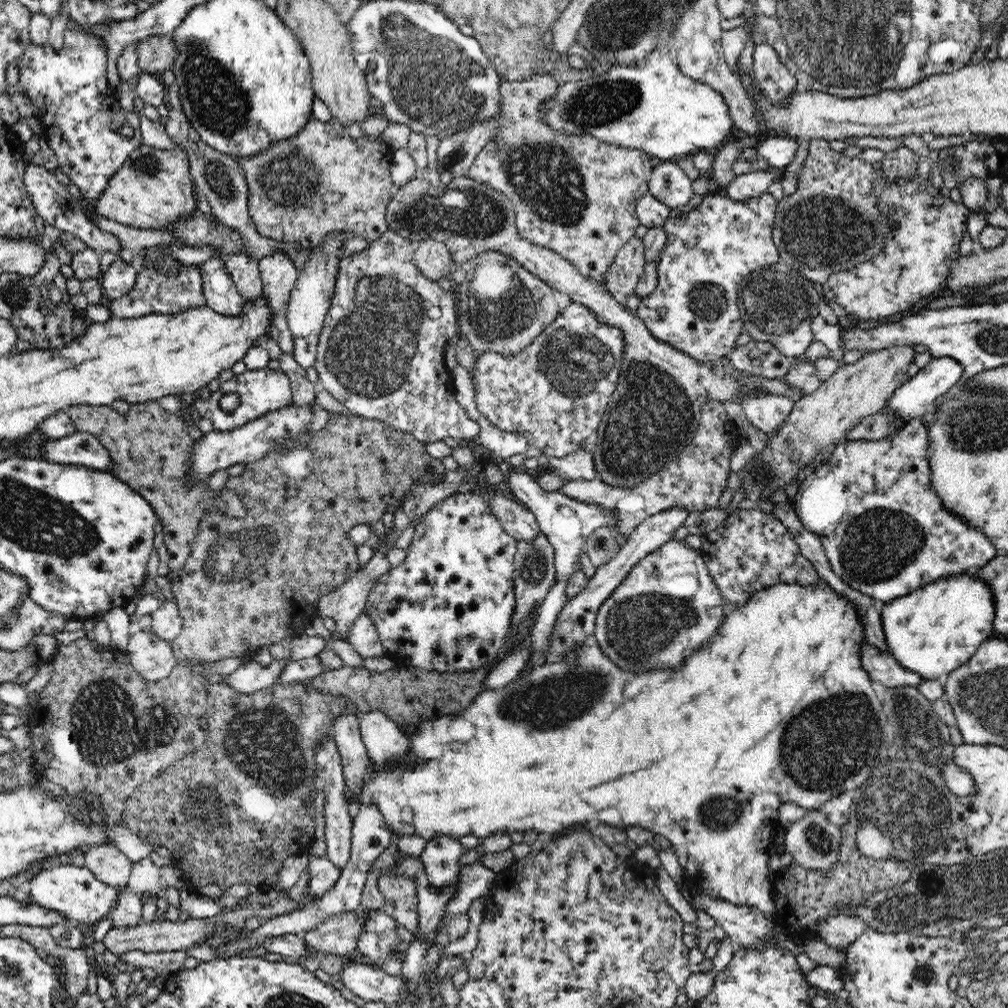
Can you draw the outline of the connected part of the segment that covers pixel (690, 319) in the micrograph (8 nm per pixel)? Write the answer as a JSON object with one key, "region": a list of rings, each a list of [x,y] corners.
{"region":[[[768,191],[763,192],[757,198],[752,198],[745,202],[734,202],[732,199],[728,198],[726,194],[705,195],[703,202],[698,204],[696,208],[692,208],[692,211],[685,217],[685,219],[681,219],[678,215],[677,217],[668,218],[668,220],[666,220],[664,231],[666,231],[666,237],[668,240],[666,240],[666,246],[661,250],[659,260],[657,261],[658,285],[650,295],[641,299],[636,312],[638,318],[641,318],[647,326],[647,329],[650,330],[654,339],[658,339],[658,341],[662,341],[662,343],[666,343],[666,345],[670,345],[674,347],[674,349],[679,350],[688,356],[694,357],[696,360],[708,364],[719,362],[722,356],[728,357],[728,354],[736,348],[738,337],[744,332],[744,321],[741,319],[738,303],[738,300],[740,299],[739,289],[741,283],[752,272],[754,272],[754,270],[780,262],[778,249],[776,245],[774,245],[774,241],[772,241],[772,234],[774,234],[774,220],[776,218],[778,205],[779,202],[777,199]]]}

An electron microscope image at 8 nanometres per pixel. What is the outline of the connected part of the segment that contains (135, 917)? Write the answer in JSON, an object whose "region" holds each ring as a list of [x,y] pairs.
{"region":[[[130,885],[121,887],[116,906],[112,907],[108,917],[112,918],[112,927],[116,929],[133,927],[142,922],[142,901]]]}

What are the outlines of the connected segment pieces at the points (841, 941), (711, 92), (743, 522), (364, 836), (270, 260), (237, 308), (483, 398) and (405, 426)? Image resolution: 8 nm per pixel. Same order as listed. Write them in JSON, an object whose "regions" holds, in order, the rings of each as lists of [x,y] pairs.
{"regions":[[[[854,915],[828,916],[818,924],[818,936],[826,944],[838,950],[852,944],[861,934],[864,934],[868,928],[868,923]]],[[[662,28],[656,48],[650,52],[646,62],[638,67],[612,66],[605,73],[597,73],[587,79],[561,82],[557,86],[557,93],[543,102],[543,122],[566,136],[587,132],[612,146],[639,148],[657,162],[676,161],[699,151],[713,153],[737,132],[729,115],[727,102],[719,91],[690,78],[678,69],[669,48],[670,38],[670,28]]],[[[736,509],[716,530],[702,536],[700,553],[714,583],[724,597],[727,611],[742,607],[754,592],[776,584],[814,586],[821,578],[814,565],[799,549],[798,543],[772,513],[755,509]]],[[[374,802],[360,804],[360,812],[353,819],[350,858],[348,864],[345,864],[344,868],[341,869],[341,877],[337,880],[337,883],[315,901],[300,905],[285,915],[270,917],[262,921],[261,925],[252,932],[242,932],[240,936],[236,936],[236,940],[222,944],[220,948],[216,948],[219,954],[218,959],[236,957],[236,952],[259,947],[264,942],[264,939],[270,937],[282,936],[283,934],[298,935],[316,930],[316,927],[320,926],[321,922],[324,922],[324,919],[330,918],[330,916],[334,916],[338,912],[350,912],[359,909],[360,894],[362,894],[362,888],[366,884],[366,876],[370,872],[369,868],[378,856],[384,852],[384,849],[390,846],[390,840],[392,840],[392,832],[390,832],[384,821],[380,807]]],[[[284,249],[258,259],[262,280],[263,298],[271,310],[268,335],[274,339],[283,353],[294,352],[294,337],[287,323],[290,294],[297,284],[299,272],[296,264]]],[[[214,257],[201,266],[202,292],[206,304],[224,316],[242,312],[242,295],[227,272],[225,262]]],[[[572,302],[518,354],[508,358],[495,352],[477,354],[472,380],[476,407],[496,428],[521,434],[530,446],[539,448],[547,457],[562,458],[578,450],[580,444],[599,427],[608,401],[616,390],[624,348],[622,330],[598,324],[595,314],[587,306]]],[[[388,230],[385,234],[382,234],[381,238],[378,238],[378,241],[370,244],[368,248],[341,258],[340,266],[338,266],[338,276],[336,276],[334,296],[321,330],[317,355],[313,364],[319,376],[318,385],[328,390],[352,414],[385,422],[388,426],[396,430],[403,430],[406,434],[411,434],[416,440],[426,444],[440,445],[444,438],[455,438],[461,442],[471,441],[479,434],[479,424],[467,415],[465,408],[460,406],[458,399],[455,397],[452,374],[445,365],[445,349],[449,343],[456,339],[456,327],[458,324],[457,312],[454,310],[456,308],[456,299],[454,298],[454,293],[444,291],[438,283],[426,279],[418,271],[413,259],[415,250],[414,242],[400,237],[392,230]]]]}

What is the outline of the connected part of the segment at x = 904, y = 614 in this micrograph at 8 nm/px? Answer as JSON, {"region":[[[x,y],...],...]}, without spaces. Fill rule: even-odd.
{"region":[[[965,571],[956,576],[940,578],[906,596],[889,600],[883,607],[881,619],[887,652],[898,661],[898,664],[910,672],[919,674],[922,679],[941,679],[950,671],[966,664],[980,644],[992,638],[995,619],[994,597],[991,588],[985,580],[975,574],[975,571]]]}

